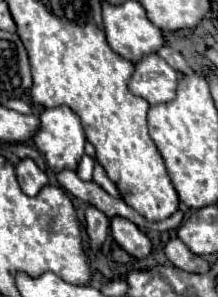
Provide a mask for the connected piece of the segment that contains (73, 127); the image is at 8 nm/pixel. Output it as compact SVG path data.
M66 106L44 110L40 114L40 130L34 136L34 144L46 156L54 172L64 168L76 170L86 144L80 118Z

